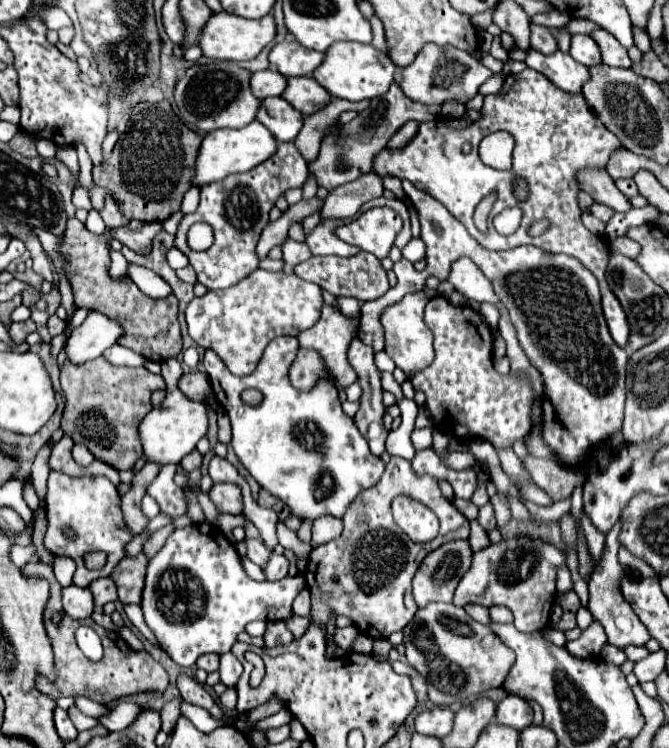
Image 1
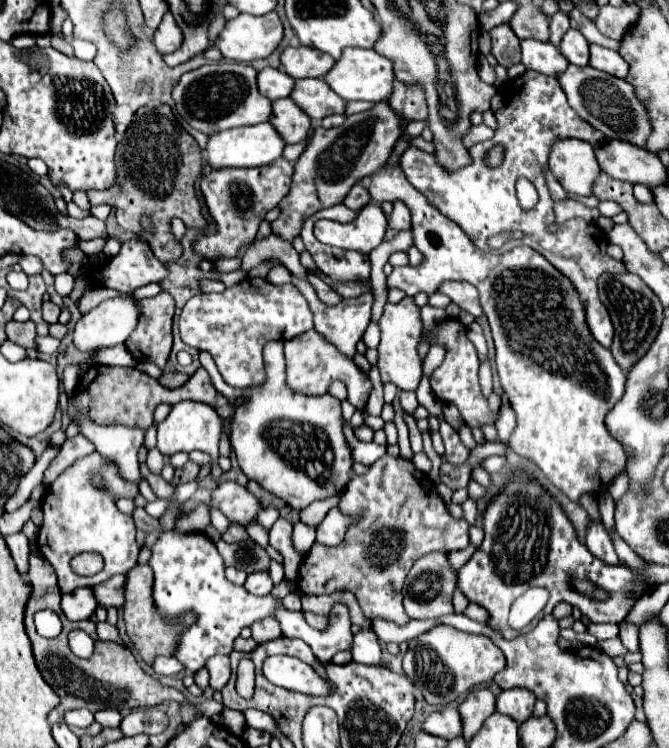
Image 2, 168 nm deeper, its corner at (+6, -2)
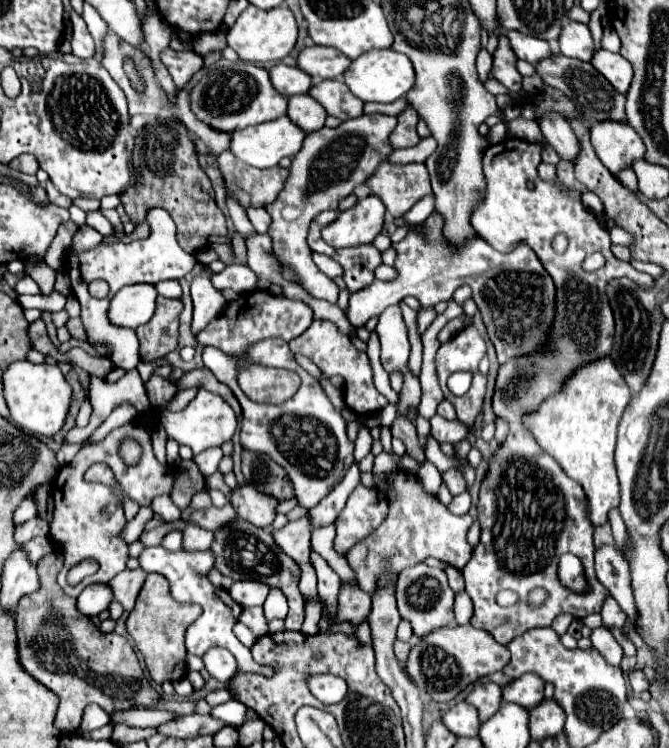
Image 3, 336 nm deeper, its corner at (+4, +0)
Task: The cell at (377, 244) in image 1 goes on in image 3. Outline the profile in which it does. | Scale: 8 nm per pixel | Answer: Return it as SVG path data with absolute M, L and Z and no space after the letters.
M374 194L358 200L350 210L338 214L338 218L322 230L322 238L334 248L370 244L384 224L382 200Z

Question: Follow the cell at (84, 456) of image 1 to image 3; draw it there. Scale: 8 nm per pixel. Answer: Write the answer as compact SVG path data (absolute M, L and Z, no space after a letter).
M120 404L112 410L112 414L106 418L106 422L92 434L92 438L86 442L86 444L92 444L92 442L100 442L110 430L134 420L138 416L138 410L132 406L132 404Z

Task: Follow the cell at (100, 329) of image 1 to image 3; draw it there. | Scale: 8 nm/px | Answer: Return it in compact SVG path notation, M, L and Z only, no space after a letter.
M146 284L122 288L110 302L110 322L128 328L138 328L146 324L154 316L156 296L156 288Z

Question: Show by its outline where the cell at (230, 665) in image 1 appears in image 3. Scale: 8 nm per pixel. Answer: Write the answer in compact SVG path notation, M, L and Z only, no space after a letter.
M210 648L202 658L210 676L220 682L228 682L236 672L236 658L226 648Z

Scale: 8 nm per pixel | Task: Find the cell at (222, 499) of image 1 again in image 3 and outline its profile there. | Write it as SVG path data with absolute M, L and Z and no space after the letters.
M246 484L246 486L240 486L238 490L232 492L230 504L234 506L238 518L254 522L254 526L266 528L274 522L278 500L274 500L272 496L262 494Z

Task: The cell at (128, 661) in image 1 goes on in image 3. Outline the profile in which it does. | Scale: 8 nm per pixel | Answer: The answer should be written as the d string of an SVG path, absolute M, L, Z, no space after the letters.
M52 552L44 556L38 562L40 588L30 596L24 596L14 614L18 662L32 678L60 698L54 726L58 730L74 732L80 726L84 708L88 704L98 704L108 714L140 706L154 706L160 696L144 678L130 642L114 632L100 632L90 618L78 614L76 600L66 596L56 582L60 570L62 554Z

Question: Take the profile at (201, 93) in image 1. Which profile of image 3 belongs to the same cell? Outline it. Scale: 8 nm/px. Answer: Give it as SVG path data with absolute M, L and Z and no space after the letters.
M234 62L230 68L210 68L204 78L192 90L192 110L194 114L212 126L214 130L234 132L246 126L262 124L280 118L288 110L288 98L274 90L270 76L264 68L254 64Z

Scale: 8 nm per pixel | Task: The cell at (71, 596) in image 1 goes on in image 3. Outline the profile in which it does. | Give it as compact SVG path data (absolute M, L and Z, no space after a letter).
M90 584L78 596L78 610L82 614L86 614L88 618L92 618L92 616L98 616L100 612L108 610L112 600L114 598L112 598L112 590L108 584Z

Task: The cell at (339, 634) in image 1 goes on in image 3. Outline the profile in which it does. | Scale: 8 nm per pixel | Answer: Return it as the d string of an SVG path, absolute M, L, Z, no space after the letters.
M242 518L226 522L214 532L214 542L210 546L214 554L214 568L232 580L258 580L266 582L270 588L280 588L290 604L290 616L284 620L284 630L300 630L304 622L304 596L298 590L300 566L276 546L272 534L266 528L258 528Z

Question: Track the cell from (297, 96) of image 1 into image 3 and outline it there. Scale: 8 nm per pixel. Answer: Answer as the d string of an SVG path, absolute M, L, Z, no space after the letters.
M322 80L312 86L310 96L314 96L332 116L338 116L340 120L350 120L364 114L364 102L356 98L340 80Z

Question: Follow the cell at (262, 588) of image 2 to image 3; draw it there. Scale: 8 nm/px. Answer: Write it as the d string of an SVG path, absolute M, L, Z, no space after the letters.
M244 580L244 582L234 582L228 588L228 594L238 602L242 608L248 606L262 606L266 596L268 596L268 586L264 582L254 582L254 580Z

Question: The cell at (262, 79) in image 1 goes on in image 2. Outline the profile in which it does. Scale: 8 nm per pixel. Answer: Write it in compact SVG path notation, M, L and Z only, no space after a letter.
M264 68L262 72L258 72L258 88L262 88L260 90L262 96L270 100L278 100L278 98L286 98L292 92L294 80L282 70Z

